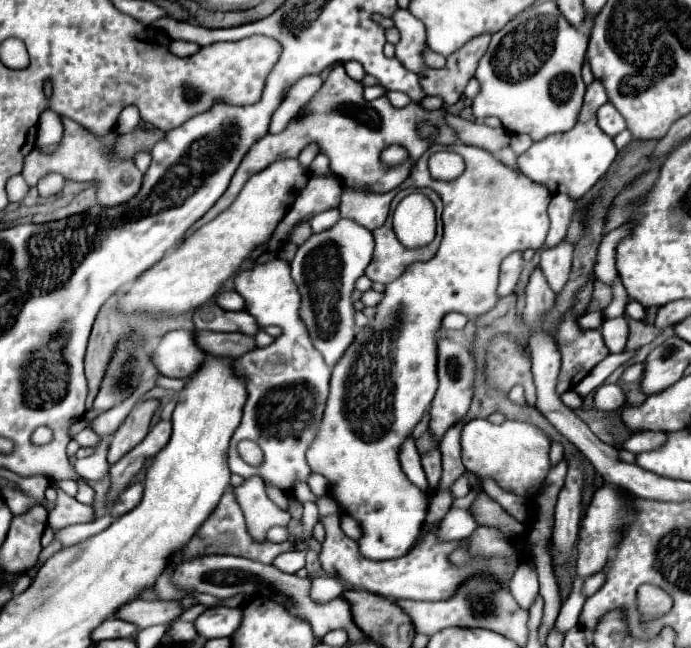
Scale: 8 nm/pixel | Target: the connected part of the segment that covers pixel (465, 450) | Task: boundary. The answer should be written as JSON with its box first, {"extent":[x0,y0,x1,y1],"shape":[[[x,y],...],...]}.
{"extent":[462,419,550,497],"shape":[[[472,419],[462,429],[462,463],[470,473],[480,477],[494,477],[498,485],[514,495],[532,497],[550,471],[550,437],[536,425],[526,421],[504,421],[502,425],[494,425],[488,419]]]}

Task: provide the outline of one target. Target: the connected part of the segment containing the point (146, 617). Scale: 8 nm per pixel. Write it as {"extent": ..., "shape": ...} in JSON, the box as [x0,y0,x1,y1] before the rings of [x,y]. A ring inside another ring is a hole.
{"extent":[118,599,184,629],"shape":[[[134,599],[134,603],[126,603],[122,611],[118,611],[118,619],[126,619],[140,629],[150,625],[168,625],[176,621],[184,613],[184,607],[178,601],[148,601]]]}

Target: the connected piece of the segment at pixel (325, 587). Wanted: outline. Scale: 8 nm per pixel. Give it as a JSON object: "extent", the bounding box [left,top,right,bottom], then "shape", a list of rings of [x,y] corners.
{"extent":[312,575,344,603],"shape":[[[320,575],[312,579],[312,595],[322,603],[326,603],[326,599],[334,599],[342,595],[342,591],[344,591],[344,585],[334,575]]]}

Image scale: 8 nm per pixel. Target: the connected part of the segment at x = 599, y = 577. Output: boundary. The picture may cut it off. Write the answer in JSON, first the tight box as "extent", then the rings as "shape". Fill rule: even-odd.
{"extent":[584,571,606,597],"shape":[[[600,571],[600,573],[594,573],[594,575],[586,577],[586,581],[584,581],[584,593],[586,593],[586,597],[594,595],[594,593],[596,593],[596,591],[602,587],[604,579],[606,579],[604,571]]]}

